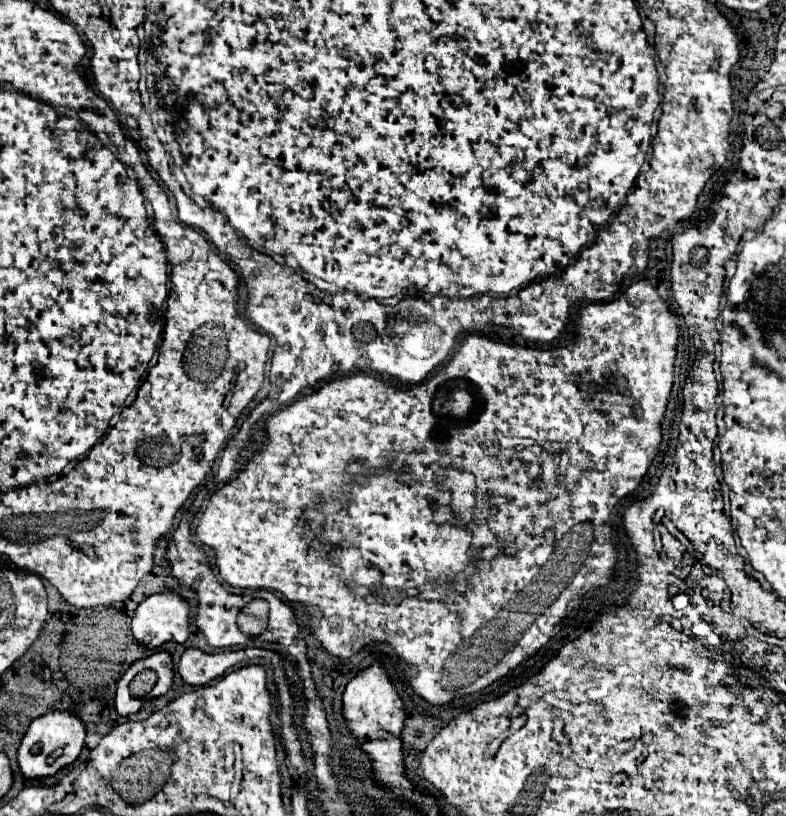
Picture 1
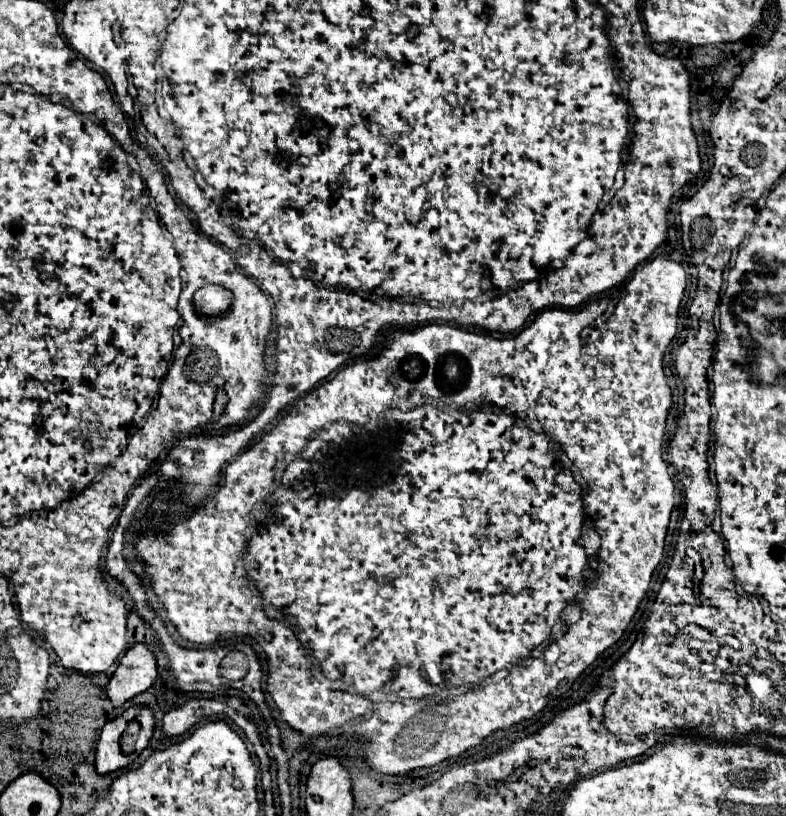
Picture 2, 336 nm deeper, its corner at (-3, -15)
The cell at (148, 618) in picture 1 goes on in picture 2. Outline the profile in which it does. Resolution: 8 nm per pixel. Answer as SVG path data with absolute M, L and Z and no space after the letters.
M137 642L131 646L119 662L119 668L109 680L107 696L111 698L113 706L121 706L125 700L145 692L159 676L157 658L147 648L147 644Z

